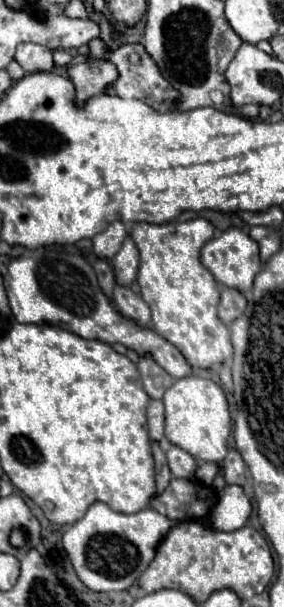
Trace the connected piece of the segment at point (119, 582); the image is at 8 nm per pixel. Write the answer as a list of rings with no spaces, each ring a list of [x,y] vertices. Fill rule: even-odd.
[[[97,501],[87,509],[83,519],[67,529],[63,535],[63,547],[75,573],[91,591],[123,591],[129,589],[147,569],[155,557],[157,545],[173,525],[177,525],[173,519],[165,519],[165,515],[153,511],[151,507],[123,515]]]

